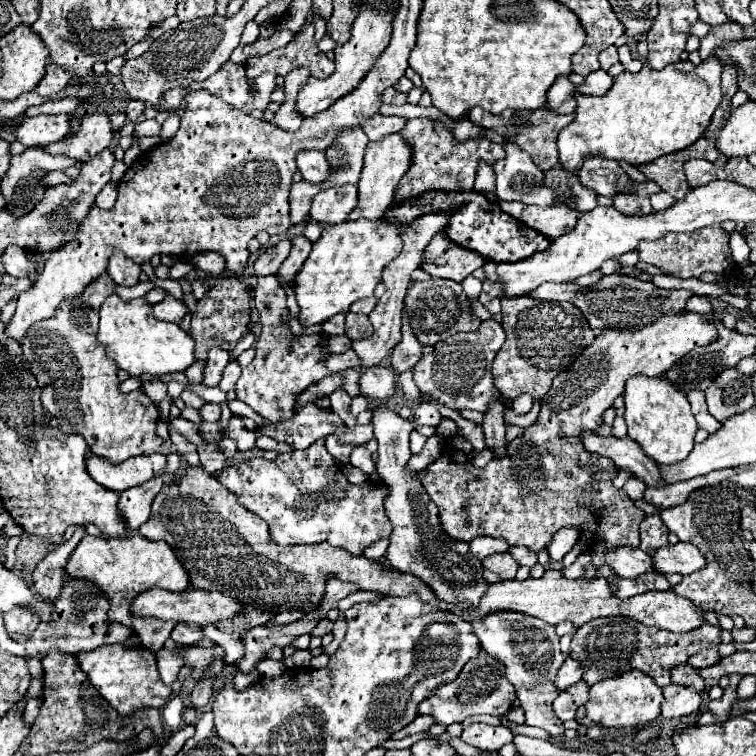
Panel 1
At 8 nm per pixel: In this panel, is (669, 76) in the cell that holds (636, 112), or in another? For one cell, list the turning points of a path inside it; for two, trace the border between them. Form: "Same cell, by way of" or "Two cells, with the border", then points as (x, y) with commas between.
Same cell, by way of (643, 98)

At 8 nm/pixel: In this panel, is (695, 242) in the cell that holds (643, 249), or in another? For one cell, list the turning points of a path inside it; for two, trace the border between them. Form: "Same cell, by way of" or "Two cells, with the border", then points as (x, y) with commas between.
Same cell, by way of (668, 246)

